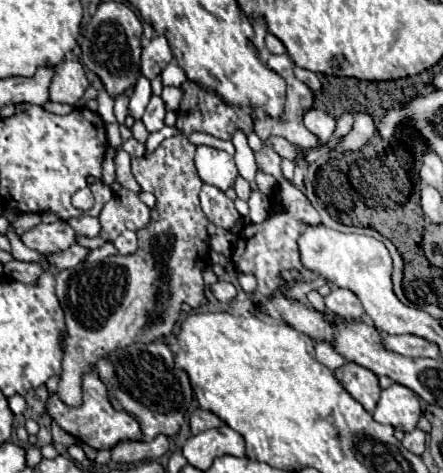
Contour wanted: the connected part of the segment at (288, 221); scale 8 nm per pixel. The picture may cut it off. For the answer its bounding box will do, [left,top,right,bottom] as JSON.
[233,146,321,296]

